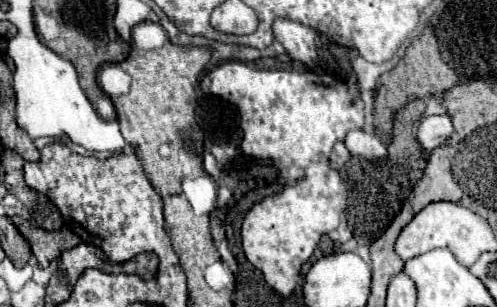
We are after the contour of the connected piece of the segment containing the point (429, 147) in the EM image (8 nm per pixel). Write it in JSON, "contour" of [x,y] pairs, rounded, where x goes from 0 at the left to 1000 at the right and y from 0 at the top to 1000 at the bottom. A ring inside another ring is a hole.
{"contour":[[[857,378],[857,384],[849,384],[841,430],[837,430],[837,456],[845,476],[849,515],[861,521],[869,489],[881,482],[905,436],[909,436],[909,397],[901,378]]]}

